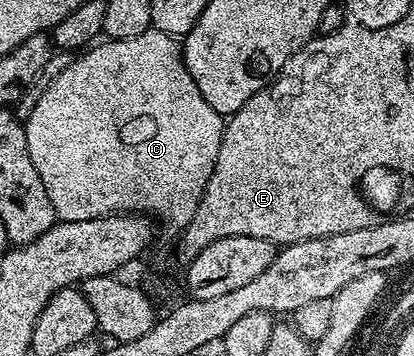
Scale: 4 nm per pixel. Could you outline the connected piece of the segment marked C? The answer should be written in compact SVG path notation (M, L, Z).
M151 30L144 34L136 34L136 38L107 39L106 44L102 43L95 43L89 50L75 55L60 78L52 83L44 94L40 95L40 100L30 116L25 117L24 127L32 166L36 166L36 174L40 174L40 182L44 182L44 190L48 190L48 198L54 207L54 215L59 221L80 222L122 213L149 214L151 217L159 216L162 220L170 220L175 230L181 230L188 222L192 222L202 192L206 189L206 183L214 169L216 154L220 154L224 118L216 110L212 110L204 94L200 94L200 86L196 86L192 74L187 70L186 61L182 58L182 49L175 37Z

